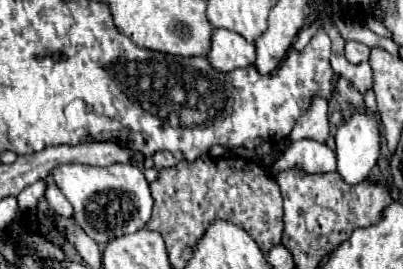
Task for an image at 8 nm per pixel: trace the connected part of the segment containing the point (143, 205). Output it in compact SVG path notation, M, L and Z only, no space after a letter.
M69 164L59 166L53 172L53 180L59 190L73 204L73 218L95 242L109 242L119 234L133 234L141 230L153 208L153 196L147 190L147 180L143 172L133 164L111 164L105 168Z

